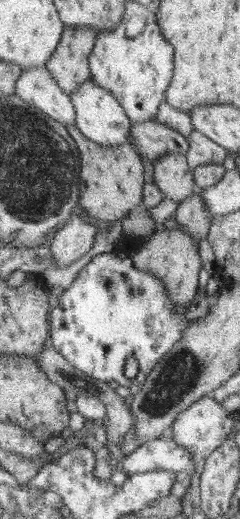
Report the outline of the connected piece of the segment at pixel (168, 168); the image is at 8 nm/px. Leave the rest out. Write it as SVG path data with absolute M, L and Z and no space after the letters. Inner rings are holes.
M173 152L154 162L154 182L168 198L180 204L198 192L194 172L190 172L187 155Z

